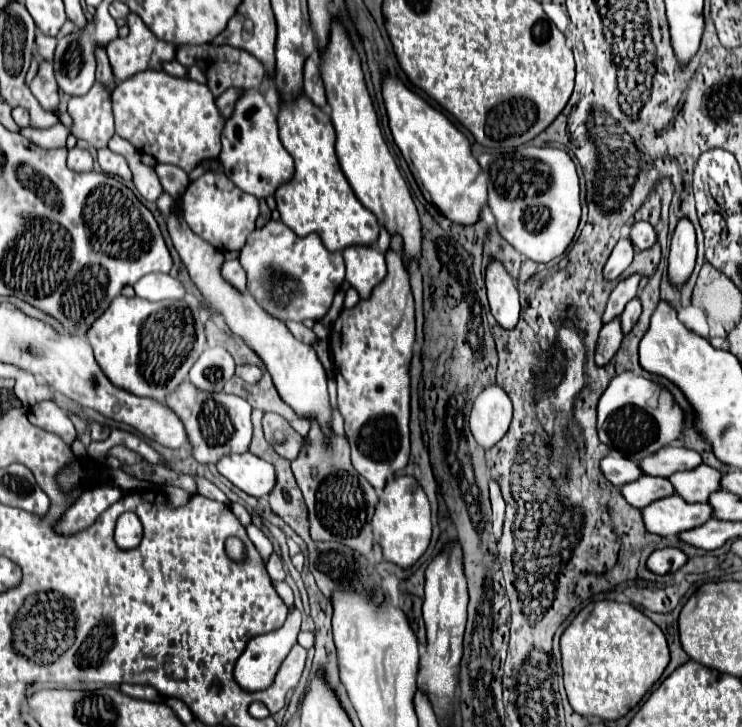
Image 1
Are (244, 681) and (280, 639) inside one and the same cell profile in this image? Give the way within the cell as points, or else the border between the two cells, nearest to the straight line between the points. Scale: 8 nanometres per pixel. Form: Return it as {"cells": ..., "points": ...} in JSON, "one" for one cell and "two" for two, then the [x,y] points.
{"cells":"one","points":[[256,666]]}

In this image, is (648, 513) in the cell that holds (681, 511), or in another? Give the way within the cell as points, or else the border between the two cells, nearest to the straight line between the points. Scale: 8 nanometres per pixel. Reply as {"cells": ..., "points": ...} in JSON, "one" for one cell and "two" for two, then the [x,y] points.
{"cells":"one","points":[[665,517]]}

